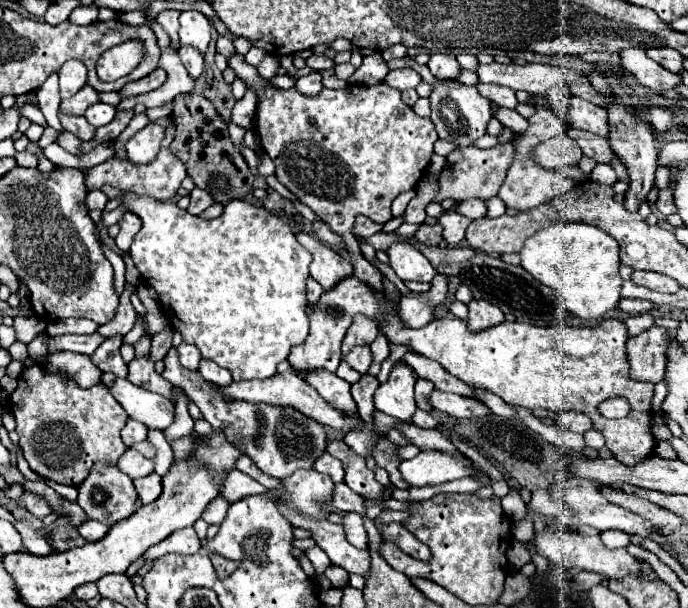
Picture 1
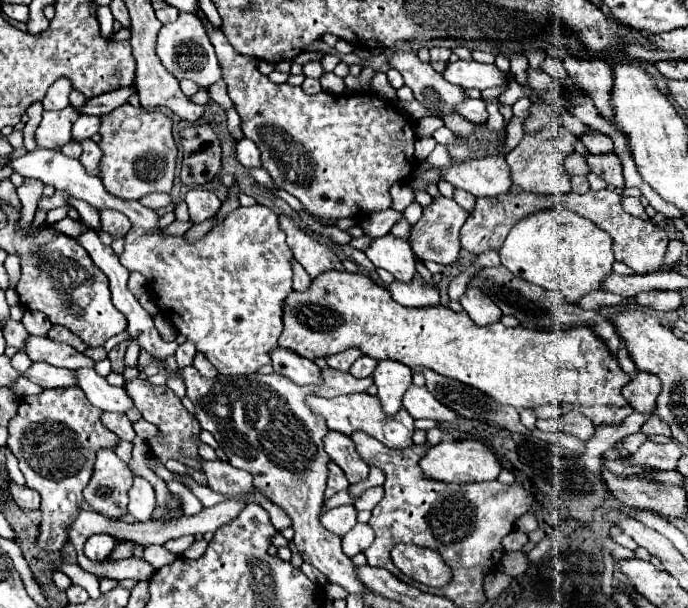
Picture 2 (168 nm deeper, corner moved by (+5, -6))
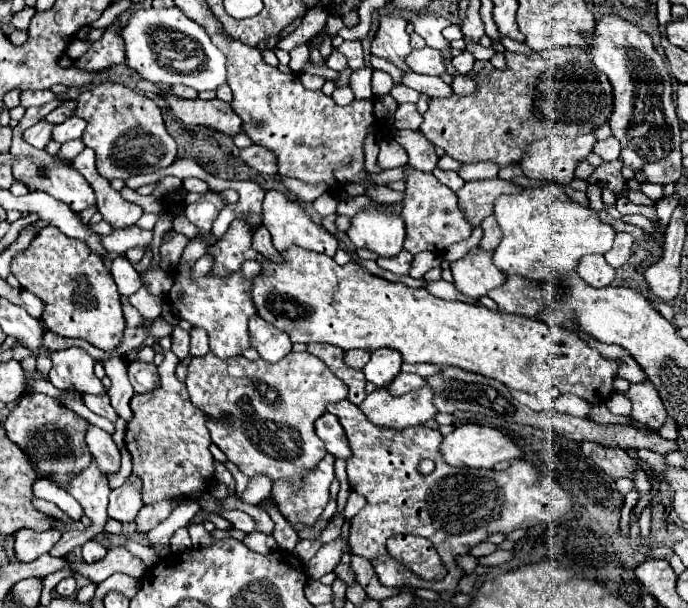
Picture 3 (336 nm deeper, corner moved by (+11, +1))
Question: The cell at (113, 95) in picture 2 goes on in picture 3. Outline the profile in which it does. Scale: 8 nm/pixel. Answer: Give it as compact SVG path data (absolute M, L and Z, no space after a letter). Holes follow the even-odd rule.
M63 100L45 120L53 122L53 124L61 124L61 122L65 122L67 118L71 118L71 116L75 114L75 110L77 110L77 102L75 102L75 100Z

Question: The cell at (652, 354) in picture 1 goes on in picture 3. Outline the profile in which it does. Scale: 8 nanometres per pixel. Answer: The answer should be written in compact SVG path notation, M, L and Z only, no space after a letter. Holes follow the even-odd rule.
M649 380L631 384L629 390L625 392L625 396L633 402L631 416L637 422L643 422L653 430L657 430L661 424L667 422L661 398L659 398L659 394L655 392L655 388L653 388L653 384Z

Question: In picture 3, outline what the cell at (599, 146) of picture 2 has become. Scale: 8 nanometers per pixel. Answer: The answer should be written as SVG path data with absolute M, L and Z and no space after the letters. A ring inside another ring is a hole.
M609 136L605 140L599 140L593 146L593 152L599 154L603 160L617 160L619 154L621 154L621 146L619 146L619 142L617 142L615 136Z

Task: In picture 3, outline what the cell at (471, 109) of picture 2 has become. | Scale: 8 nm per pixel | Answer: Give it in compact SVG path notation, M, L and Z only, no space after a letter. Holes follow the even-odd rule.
M405 74L403 84L415 88L417 92L427 94L429 98L447 98L453 94L451 86L445 84L439 76L421 76L421 74Z

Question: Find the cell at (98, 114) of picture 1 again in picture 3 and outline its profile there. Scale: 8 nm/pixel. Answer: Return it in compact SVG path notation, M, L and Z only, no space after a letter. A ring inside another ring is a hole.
M67 118L63 124L57 124L55 130L53 130L53 140L57 142L69 142L69 140L75 140L75 138L81 138L83 130L87 128L87 122L81 120L81 118Z

